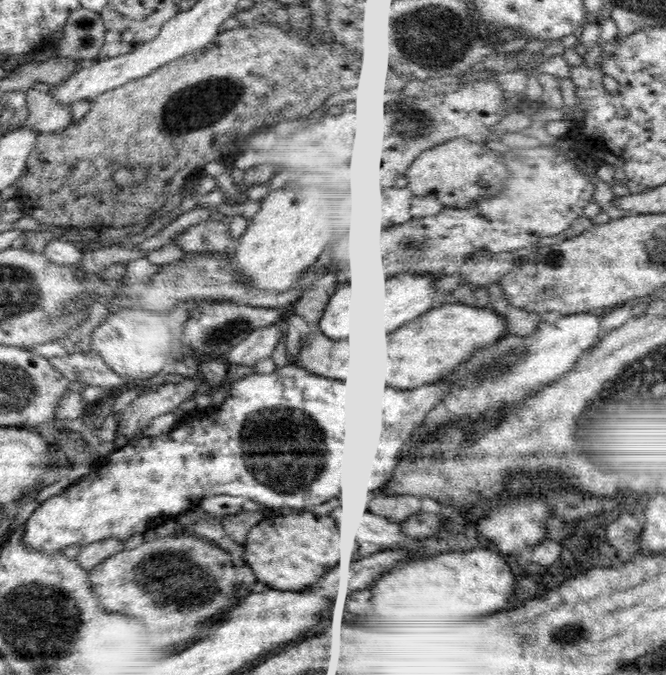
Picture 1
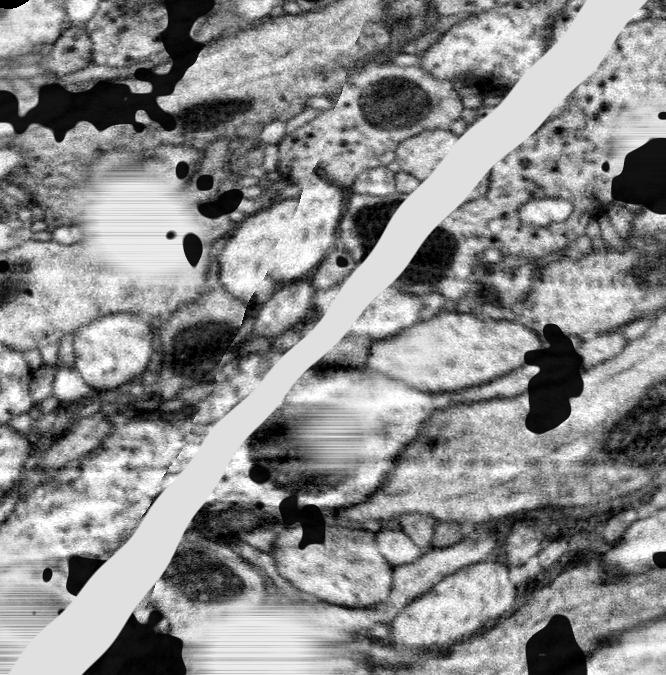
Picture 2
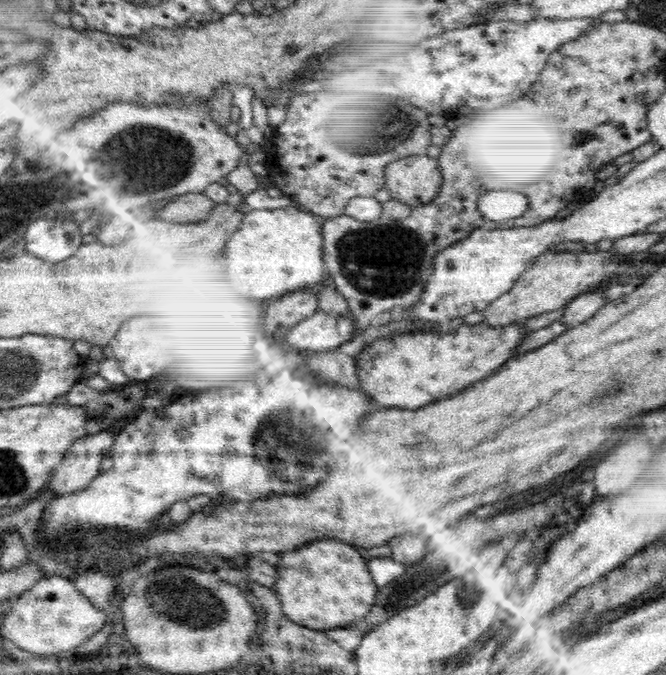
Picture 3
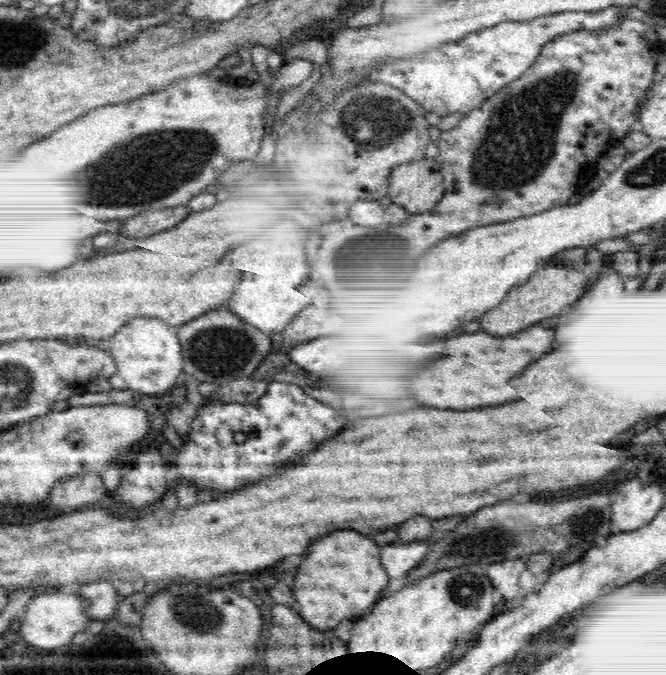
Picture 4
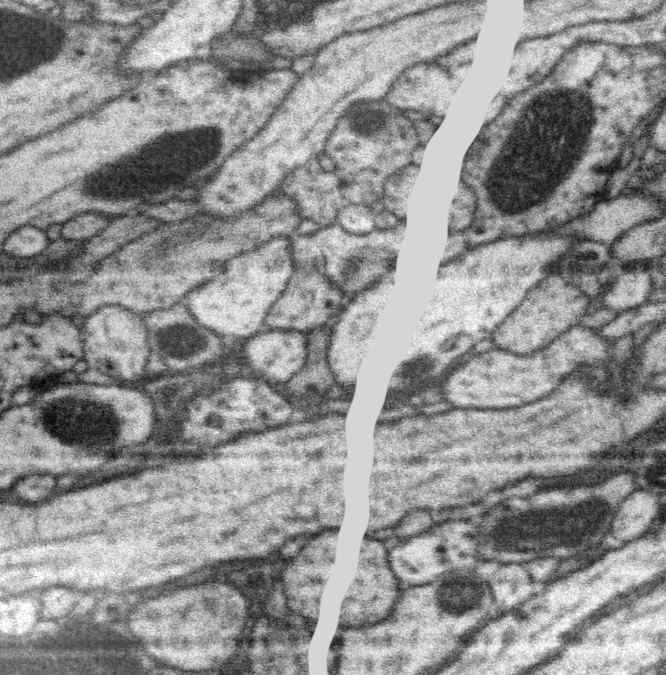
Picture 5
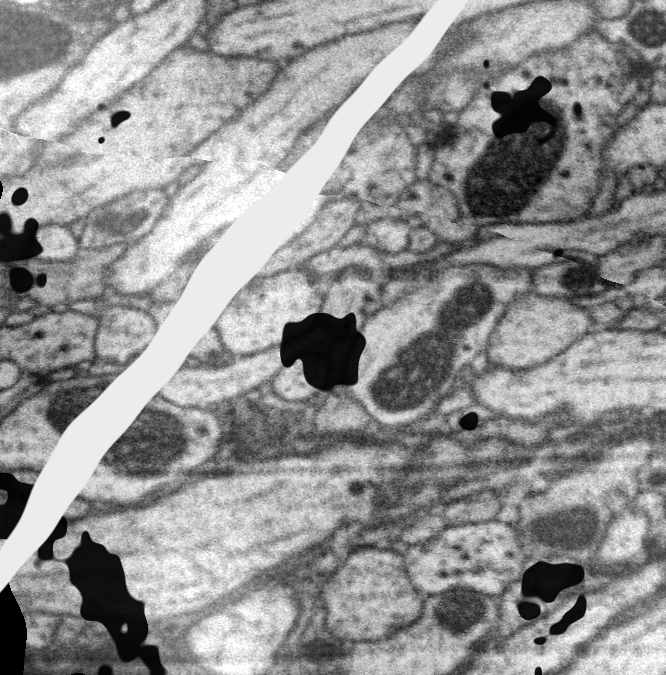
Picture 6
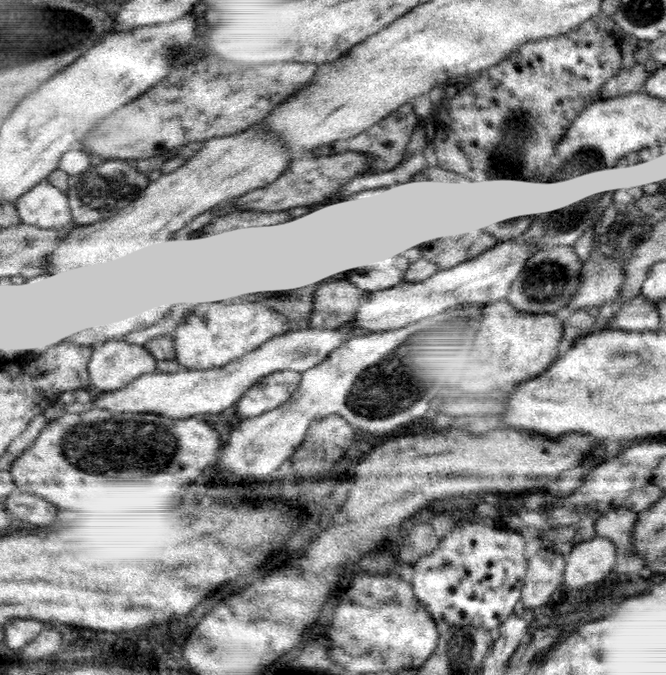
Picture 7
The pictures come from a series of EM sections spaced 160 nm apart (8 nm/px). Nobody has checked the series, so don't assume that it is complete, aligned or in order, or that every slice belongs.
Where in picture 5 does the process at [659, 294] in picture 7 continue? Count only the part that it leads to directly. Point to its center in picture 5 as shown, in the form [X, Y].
[632, 290]

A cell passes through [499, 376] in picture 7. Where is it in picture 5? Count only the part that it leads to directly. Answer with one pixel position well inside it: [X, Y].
[551, 309]

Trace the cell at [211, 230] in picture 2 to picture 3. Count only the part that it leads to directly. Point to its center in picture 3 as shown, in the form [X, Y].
[194, 207]

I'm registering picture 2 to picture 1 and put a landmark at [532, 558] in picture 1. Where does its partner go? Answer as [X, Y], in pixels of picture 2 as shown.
[539, 552]

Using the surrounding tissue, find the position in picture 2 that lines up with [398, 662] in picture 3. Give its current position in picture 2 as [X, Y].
[420, 649]

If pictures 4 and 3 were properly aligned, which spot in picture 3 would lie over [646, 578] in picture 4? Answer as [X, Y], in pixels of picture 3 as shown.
[623, 566]

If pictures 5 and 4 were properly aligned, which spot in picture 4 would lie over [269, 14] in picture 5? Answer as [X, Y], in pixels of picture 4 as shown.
[272, 12]

